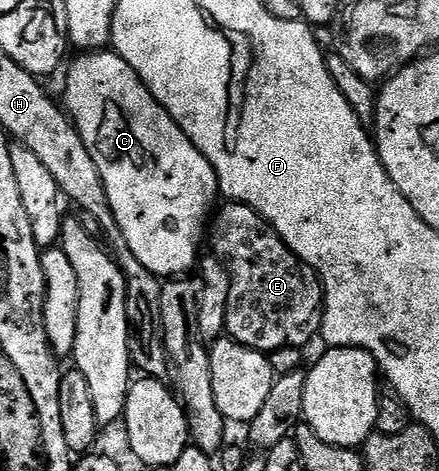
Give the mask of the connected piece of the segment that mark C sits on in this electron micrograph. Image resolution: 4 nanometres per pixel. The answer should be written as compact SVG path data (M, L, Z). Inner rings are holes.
M97 50L87 54L77 55L77 60L72 65L69 63L68 81L64 84L64 100L63 107L66 109L71 121L76 125L76 129L80 132L82 142L86 142L86 150L90 150L90 158L94 158L94 166L98 166L98 174L102 174L102 186L106 186L106 198L110 202L110 210L114 214L114 218L118 222L118 226L122 230L122 234L126 238L130 250L134 254L134 258L138 258L138 262L142 262L142 266L146 266L146 270L150 270L161 278L180 278L197 267L198 261L201 259L200 243L205 243L206 229L210 224L210 217L213 215L214 207L212 203L218 200L220 196L220 183L216 177L214 166L210 166L210 162L198 150L198 146L194 146L194 142L190 142L190 138L186 138L186 134L182 134L182 130L174 122L174 118L170 118L170 114L164 107L153 98L150 90L146 90L146 86L138 78L138 74L134 74L134 70L130 70L130 66L125 62L114 50Z

